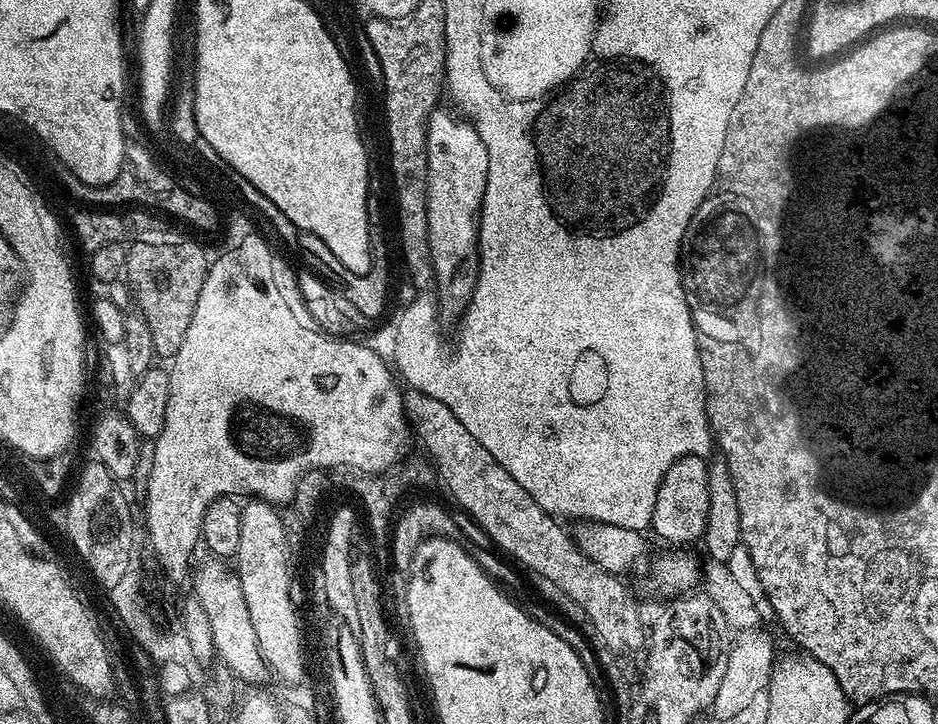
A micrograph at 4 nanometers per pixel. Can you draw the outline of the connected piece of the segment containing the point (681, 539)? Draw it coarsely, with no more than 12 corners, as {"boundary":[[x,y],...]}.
{"boundary":[[709,461],[666,470],[650,525],[668,546],[692,546],[710,514]]}

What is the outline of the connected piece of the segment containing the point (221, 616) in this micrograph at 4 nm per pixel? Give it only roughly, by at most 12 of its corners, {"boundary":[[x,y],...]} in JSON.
{"boundary":[[219,559],[192,594],[237,679],[268,675],[238,575]]}

